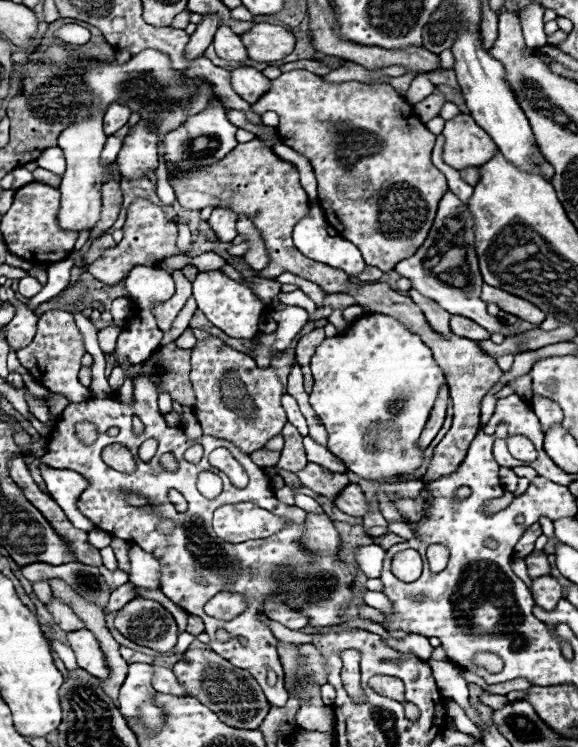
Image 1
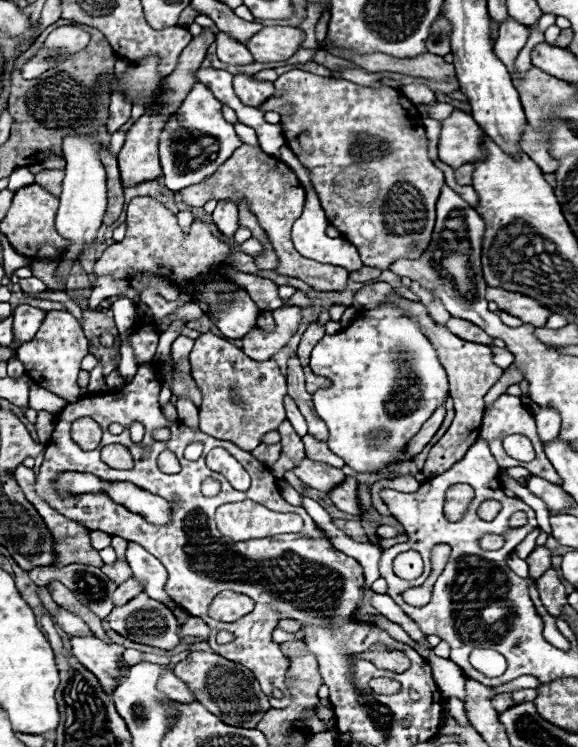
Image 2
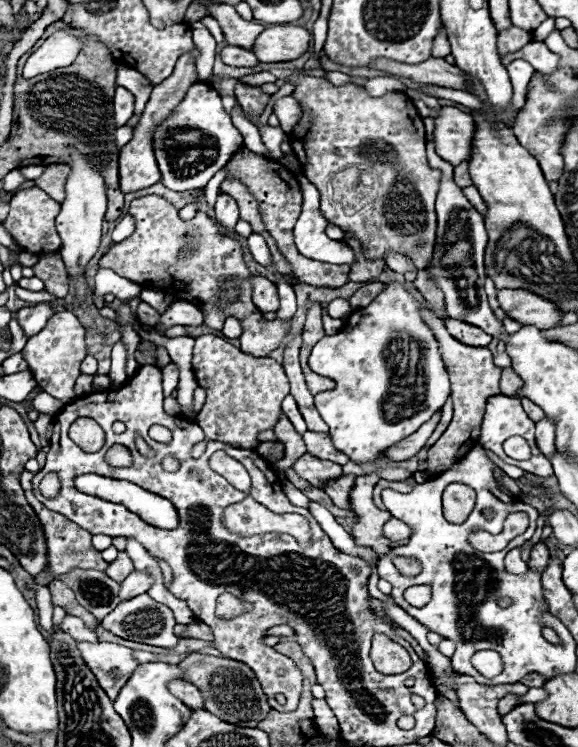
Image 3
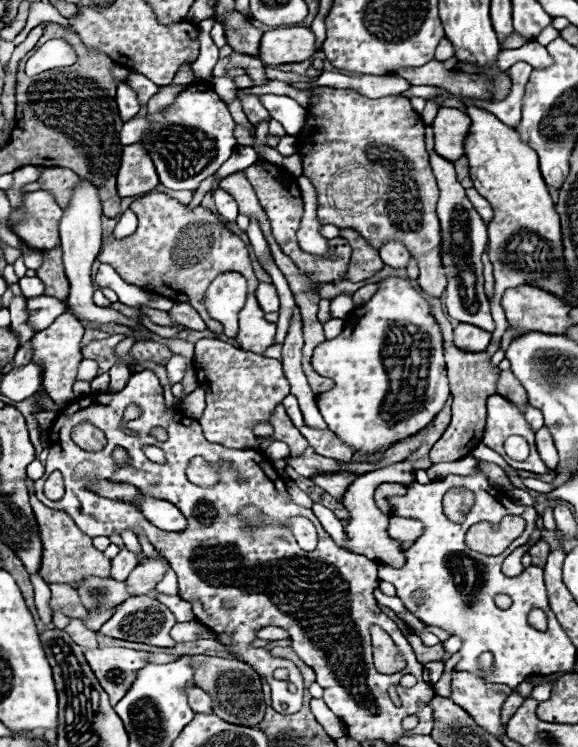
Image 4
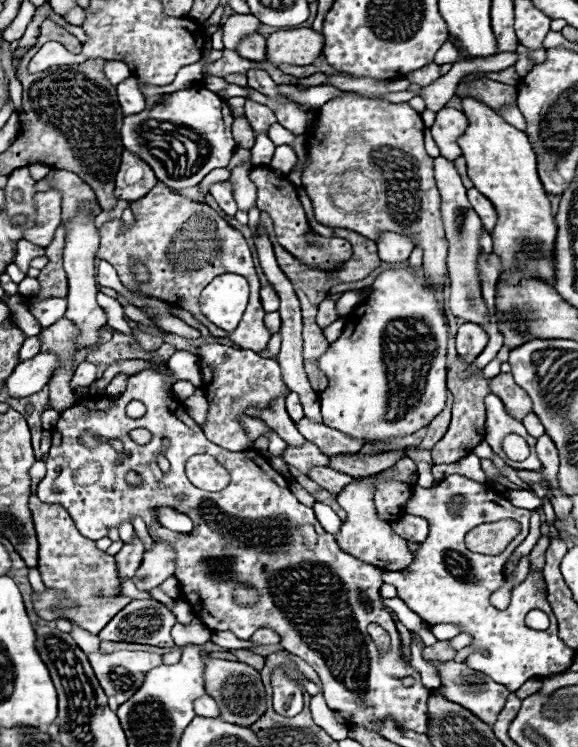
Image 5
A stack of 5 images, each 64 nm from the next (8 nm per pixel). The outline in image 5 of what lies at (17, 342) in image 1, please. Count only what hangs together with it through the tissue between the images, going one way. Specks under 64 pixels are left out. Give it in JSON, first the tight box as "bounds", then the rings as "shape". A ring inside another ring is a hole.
{"bounds":[30,298,68,328],"shape":[[[48,298],[48,300],[40,300],[32,304],[30,312],[36,316],[42,328],[48,328],[52,326],[52,322],[58,322],[60,318],[64,318],[66,304],[68,304],[66,298]]]}

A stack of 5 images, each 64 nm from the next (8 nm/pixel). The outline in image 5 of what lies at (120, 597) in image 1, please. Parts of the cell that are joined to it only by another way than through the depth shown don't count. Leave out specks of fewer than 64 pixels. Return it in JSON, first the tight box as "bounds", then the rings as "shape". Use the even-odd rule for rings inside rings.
{"bounds":[132,542,174,590],"shape":[[[154,542],[150,550],[144,552],[144,560],[132,578],[138,590],[148,590],[160,586],[166,578],[174,576],[174,550],[168,542]]]}

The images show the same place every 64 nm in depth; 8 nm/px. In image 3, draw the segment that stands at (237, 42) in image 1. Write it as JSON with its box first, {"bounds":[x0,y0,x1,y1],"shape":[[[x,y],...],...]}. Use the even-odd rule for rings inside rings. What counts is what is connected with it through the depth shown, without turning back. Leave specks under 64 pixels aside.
{"bounds":[222,46,258,68],"shape":[[[226,46],[222,50],[222,60],[228,66],[244,66],[244,68],[254,68],[258,64],[258,58],[254,56],[254,52],[238,48],[238,46]]]}

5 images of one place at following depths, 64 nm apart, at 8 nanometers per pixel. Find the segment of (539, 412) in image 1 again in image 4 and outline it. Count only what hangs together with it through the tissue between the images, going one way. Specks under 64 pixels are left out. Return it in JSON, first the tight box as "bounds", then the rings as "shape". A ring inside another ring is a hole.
{"bounds":[536,428,558,472],"shape":[[[540,428],[536,432],[536,448],[538,448],[544,464],[548,466],[548,470],[554,472],[558,466],[558,454],[556,454],[556,448],[554,448],[554,442],[552,442],[548,428]]]}

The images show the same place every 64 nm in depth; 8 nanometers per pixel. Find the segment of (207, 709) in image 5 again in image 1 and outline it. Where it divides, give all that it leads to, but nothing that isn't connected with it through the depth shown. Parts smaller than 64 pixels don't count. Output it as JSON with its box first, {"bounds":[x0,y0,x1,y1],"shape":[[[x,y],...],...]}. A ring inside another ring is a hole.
{"bounds":[152,666,186,696],"shape":[[[156,666],[154,668],[154,682],[152,682],[152,686],[154,686],[156,692],[162,692],[162,694],[180,694],[180,696],[186,696],[184,688],[180,686],[180,682],[172,674],[172,670],[164,668],[164,666]]]}

